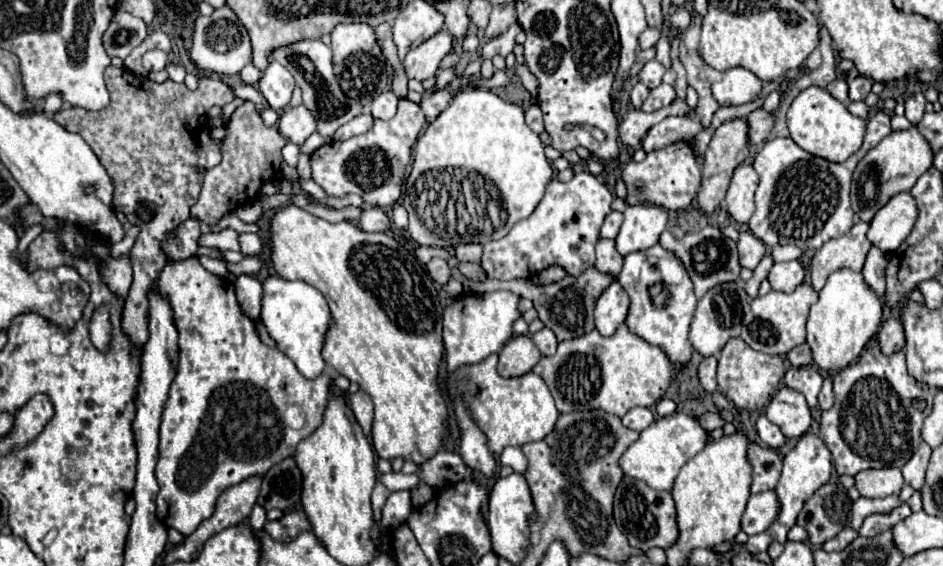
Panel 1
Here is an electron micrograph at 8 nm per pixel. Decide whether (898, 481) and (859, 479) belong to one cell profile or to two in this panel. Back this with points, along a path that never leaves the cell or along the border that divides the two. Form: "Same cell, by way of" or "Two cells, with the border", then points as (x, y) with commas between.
Same cell, by way of (872, 476)

